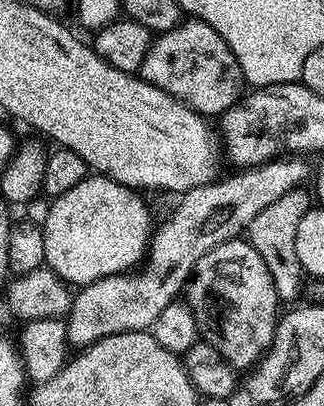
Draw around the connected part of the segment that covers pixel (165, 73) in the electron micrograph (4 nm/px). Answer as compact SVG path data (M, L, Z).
M184 20L173 30L156 34L152 46L146 52L146 60L142 60L138 74L145 82L154 84L154 88L166 92L178 102L185 102L191 110L195 110L201 116L223 115L224 111L240 101L246 86L244 73L238 68L238 60L234 52L230 52L226 40L222 40L222 36L218 36L218 32L210 28L210 24L199 20Z

